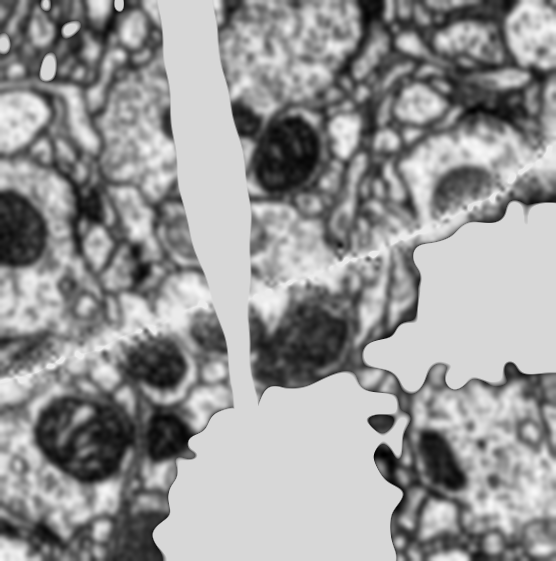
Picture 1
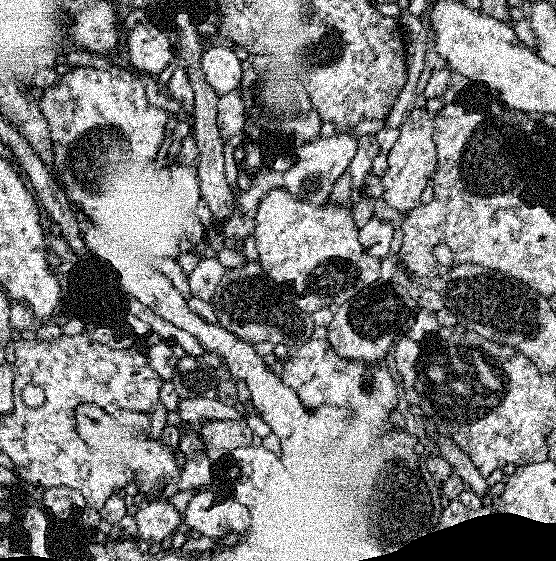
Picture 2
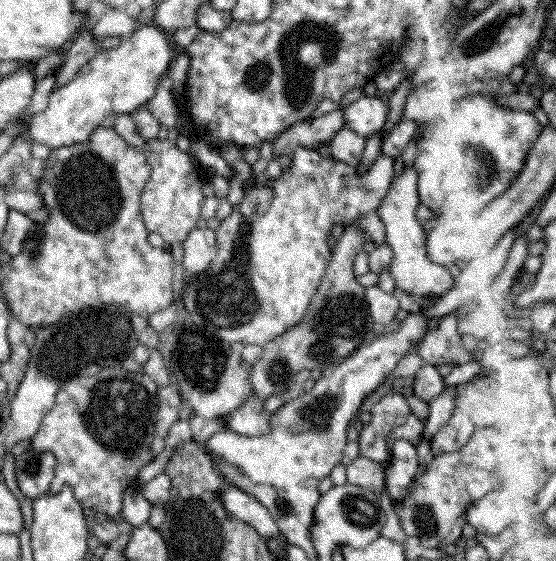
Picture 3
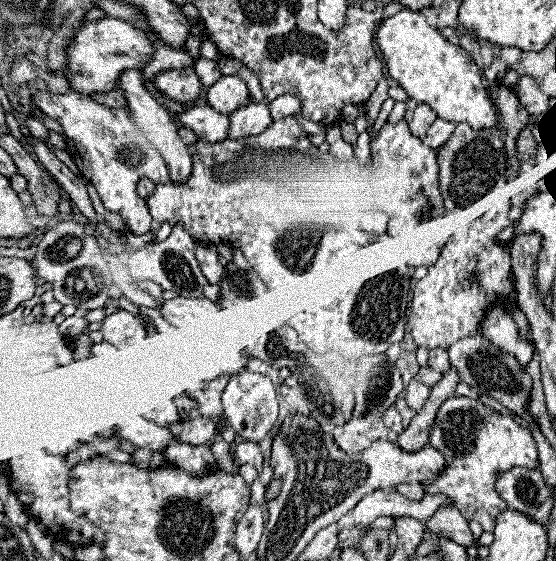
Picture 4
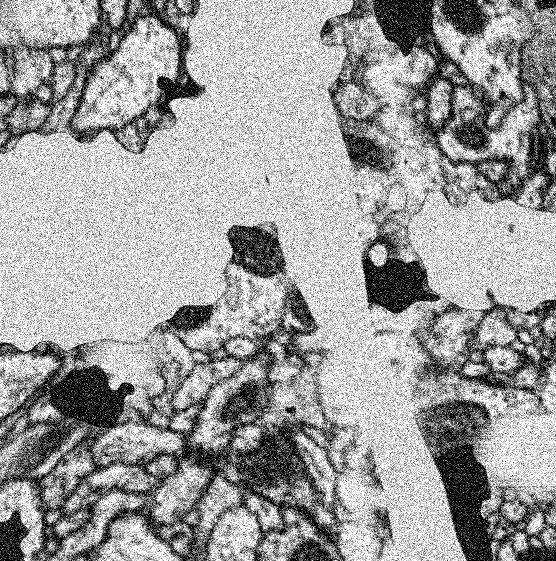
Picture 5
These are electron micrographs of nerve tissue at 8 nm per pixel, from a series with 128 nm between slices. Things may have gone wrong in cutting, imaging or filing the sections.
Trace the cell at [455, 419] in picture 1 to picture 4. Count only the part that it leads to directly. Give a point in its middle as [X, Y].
[40, 482]

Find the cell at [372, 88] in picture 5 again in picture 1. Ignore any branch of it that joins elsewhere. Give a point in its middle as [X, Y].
[345, 130]

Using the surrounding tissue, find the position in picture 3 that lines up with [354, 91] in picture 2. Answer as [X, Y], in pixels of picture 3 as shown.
[236, 129]

